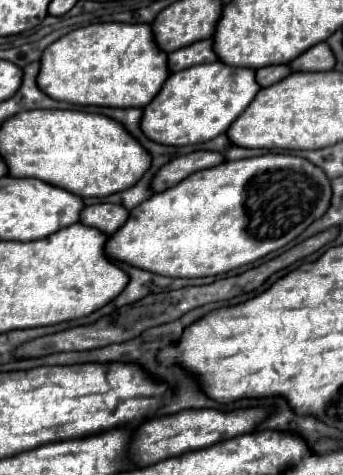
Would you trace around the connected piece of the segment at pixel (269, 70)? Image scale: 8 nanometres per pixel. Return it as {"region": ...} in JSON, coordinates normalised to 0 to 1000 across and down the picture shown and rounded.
{"region":[[[781,137],[781,141],[764,141],[764,145],[746,145],[746,175],[758,183],[781,183],[781,179],[810,175],[834,158],[845,158],[845,141],[834,141],[834,137]]]}

